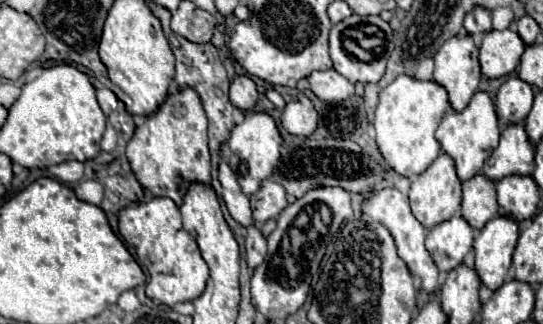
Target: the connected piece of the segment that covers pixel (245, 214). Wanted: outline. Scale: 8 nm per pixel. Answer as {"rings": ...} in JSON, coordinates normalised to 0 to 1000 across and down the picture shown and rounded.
{"rings":[[[411,469],[403,481],[403,562],[411,574],[411,617],[414,617],[414,636],[422,648],[422,660],[444,685],[448,698],[462,698],[466,691],[466,673],[462,673],[462,642],[459,642],[459,611],[444,593],[440,568],[436,568],[436,549],[433,537],[425,531],[418,494],[411,488]]]}

